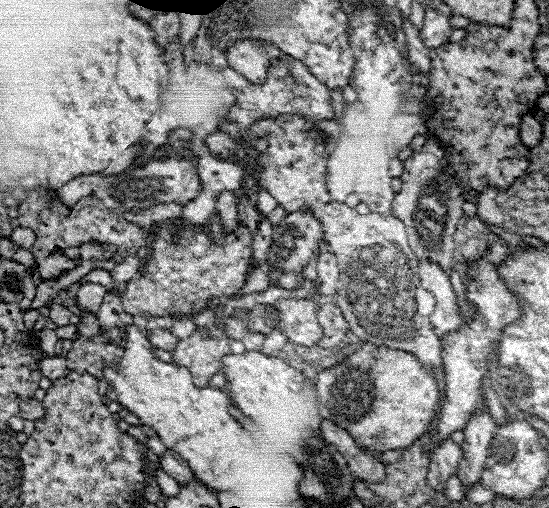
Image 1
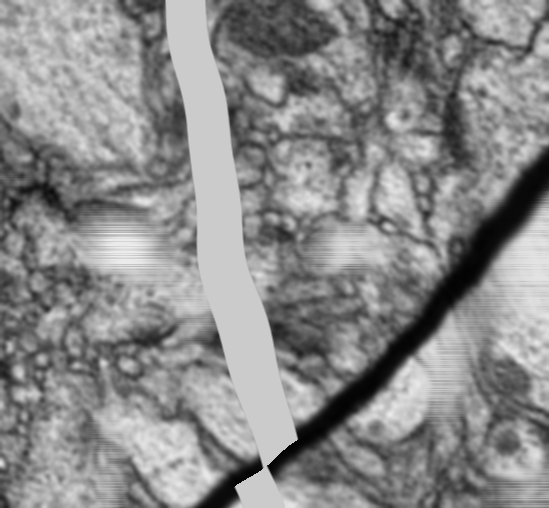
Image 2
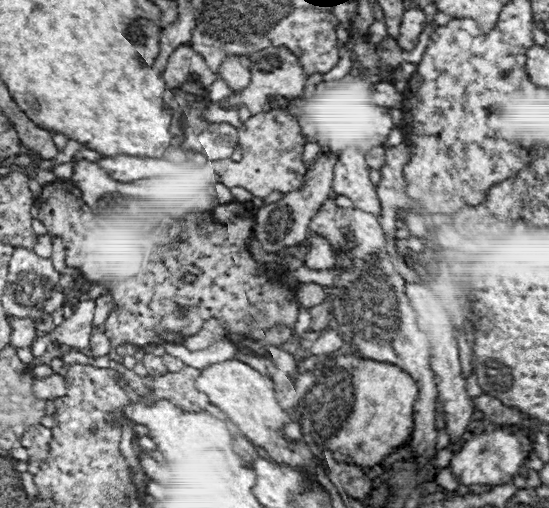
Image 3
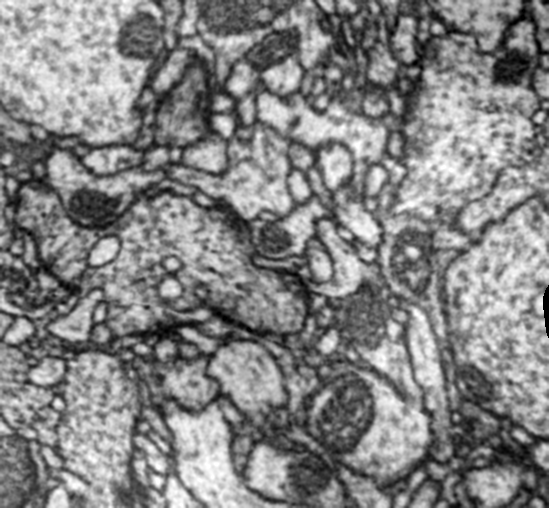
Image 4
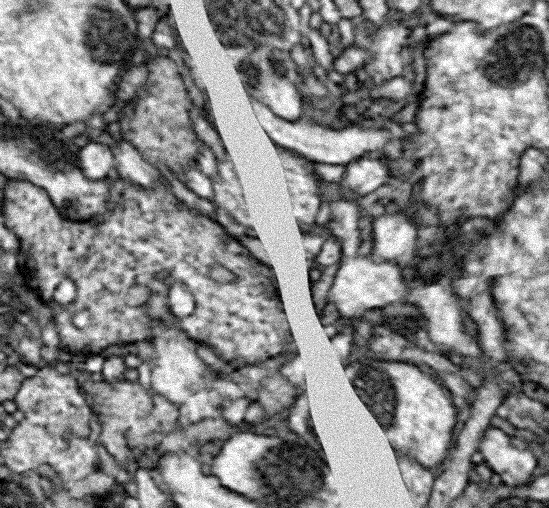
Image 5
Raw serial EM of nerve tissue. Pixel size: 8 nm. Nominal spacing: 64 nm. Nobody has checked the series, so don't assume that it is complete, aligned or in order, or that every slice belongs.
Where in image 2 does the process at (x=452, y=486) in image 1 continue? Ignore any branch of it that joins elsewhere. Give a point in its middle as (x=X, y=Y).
(x=456, y=472)

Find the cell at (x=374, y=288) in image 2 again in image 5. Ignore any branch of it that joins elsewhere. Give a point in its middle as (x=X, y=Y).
(x=330, y=250)

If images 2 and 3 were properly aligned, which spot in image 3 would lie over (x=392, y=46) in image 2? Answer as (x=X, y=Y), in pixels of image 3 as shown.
(x=352, y=15)

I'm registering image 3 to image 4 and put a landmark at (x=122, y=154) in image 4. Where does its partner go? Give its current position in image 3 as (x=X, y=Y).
(x=145, y=161)

